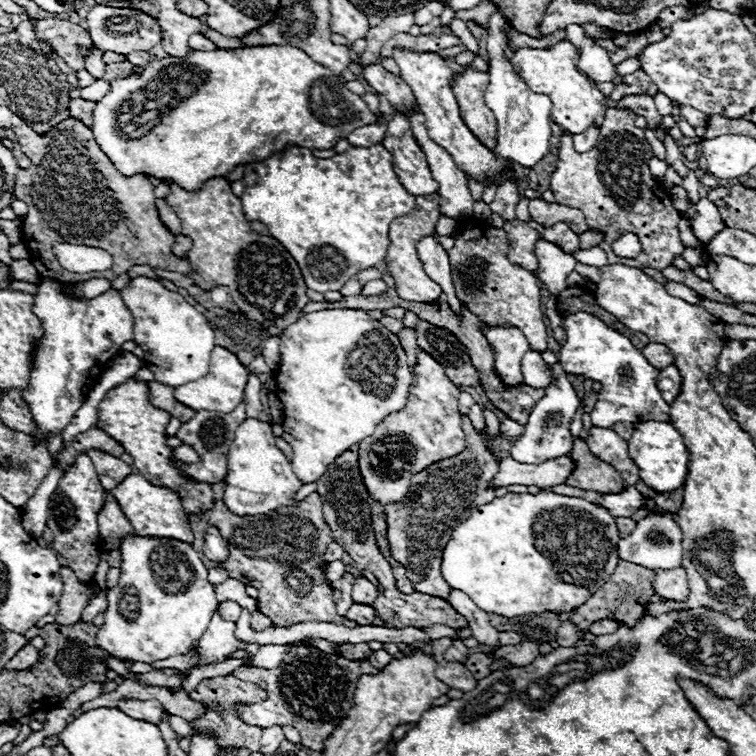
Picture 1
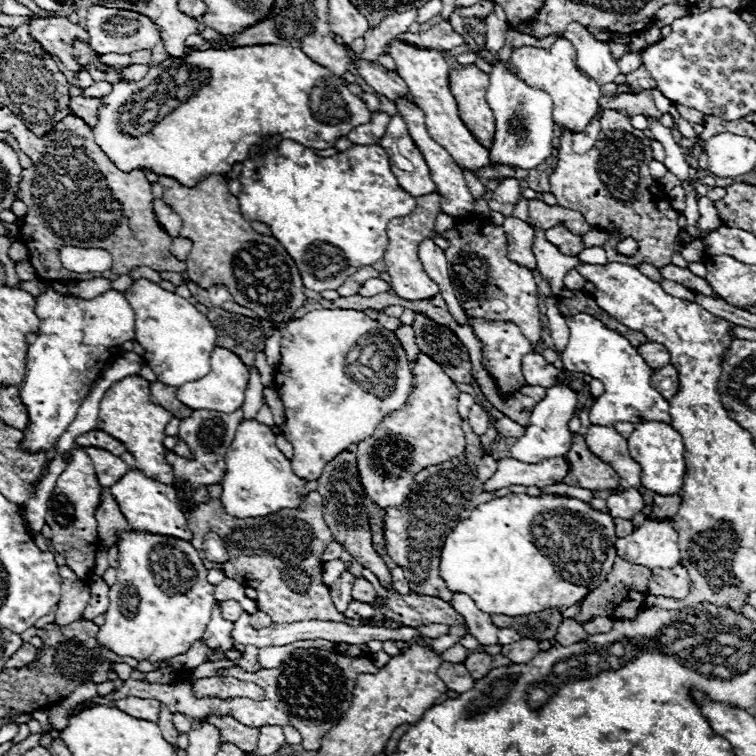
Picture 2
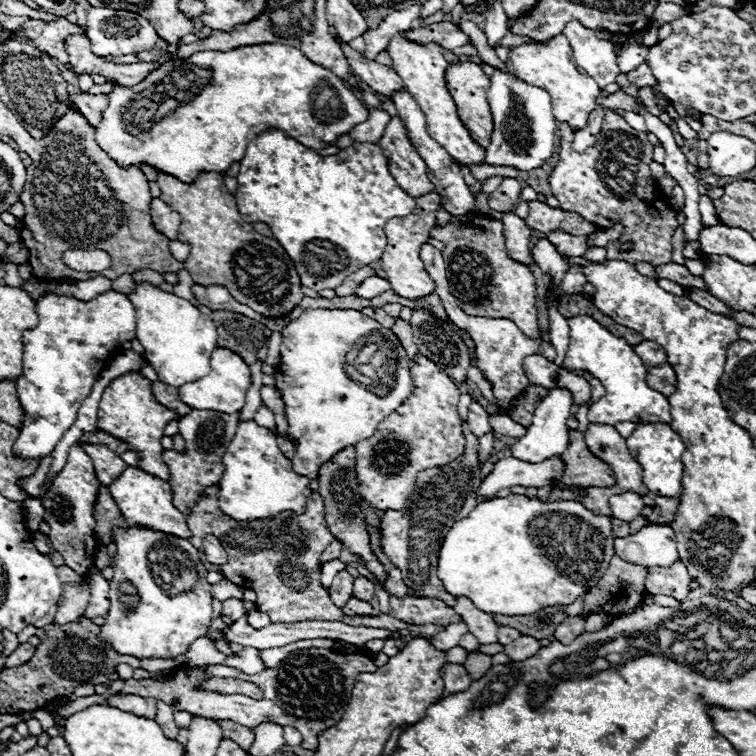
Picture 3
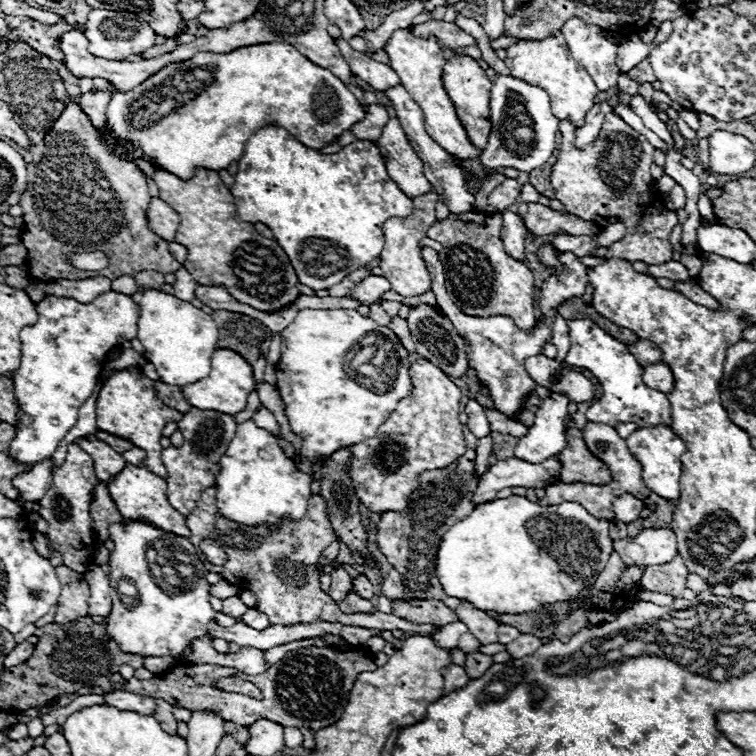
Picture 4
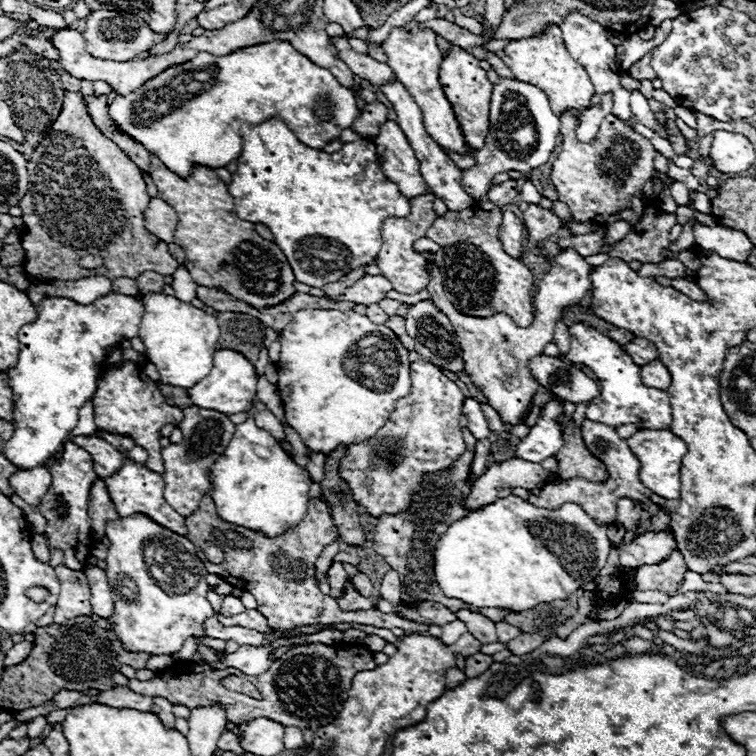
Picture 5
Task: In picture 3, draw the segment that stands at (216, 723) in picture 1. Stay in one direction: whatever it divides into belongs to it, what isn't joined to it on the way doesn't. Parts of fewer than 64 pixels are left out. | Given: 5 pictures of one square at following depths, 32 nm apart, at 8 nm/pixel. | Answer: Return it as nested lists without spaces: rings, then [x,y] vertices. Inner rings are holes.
[[[220,720],[220,726],[222,726],[222,730],[224,730],[224,738],[234,740],[240,748],[248,750],[248,746],[250,746],[252,740],[254,740],[254,734],[252,734],[250,728],[244,728],[244,726],[240,726],[240,724],[232,722],[232,720]]]

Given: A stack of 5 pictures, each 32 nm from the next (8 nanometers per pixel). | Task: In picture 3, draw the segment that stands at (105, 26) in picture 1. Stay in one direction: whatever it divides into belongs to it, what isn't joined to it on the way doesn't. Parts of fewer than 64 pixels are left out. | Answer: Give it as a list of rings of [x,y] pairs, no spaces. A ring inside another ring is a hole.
[[[90,8],[88,22],[86,22],[86,36],[90,40],[90,50],[96,56],[126,56],[136,54],[142,50],[150,50],[156,46],[158,34],[148,24],[146,18],[126,10],[108,10],[108,8]]]

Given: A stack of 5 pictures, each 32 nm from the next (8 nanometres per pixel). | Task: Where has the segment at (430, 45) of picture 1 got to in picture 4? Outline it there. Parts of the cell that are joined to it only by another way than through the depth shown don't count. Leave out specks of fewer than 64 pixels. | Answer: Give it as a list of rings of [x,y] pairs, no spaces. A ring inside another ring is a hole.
[[[428,20],[420,26],[416,26],[414,30],[416,36],[436,36],[438,40],[442,40],[448,48],[464,48],[464,46],[476,46],[474,36],[470,36],[468,32],[460,30],[454,22],[444,22],[444,20]]]

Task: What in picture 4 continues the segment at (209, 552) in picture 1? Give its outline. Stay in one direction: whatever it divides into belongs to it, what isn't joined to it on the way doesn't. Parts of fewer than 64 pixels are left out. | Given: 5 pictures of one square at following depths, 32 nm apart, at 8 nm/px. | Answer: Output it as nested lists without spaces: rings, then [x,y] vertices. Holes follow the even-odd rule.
[[[212,540],[202,542],[202,544],[200,544],[200,550],[206,554],[206,560],[212,562],[212,564],[220,564],[220,562],[224,562],[224,558],[226,558],[224,550],[222,550],[216,542],[212,542]]]

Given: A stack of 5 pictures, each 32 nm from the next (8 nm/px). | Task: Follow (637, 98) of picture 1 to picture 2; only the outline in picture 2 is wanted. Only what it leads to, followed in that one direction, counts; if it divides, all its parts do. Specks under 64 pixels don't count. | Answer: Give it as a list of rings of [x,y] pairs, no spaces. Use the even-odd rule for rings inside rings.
[[[642,90],[640,94],[619,94],[614,96],[603,96],[599,100],[602,109],[615,109],[630,112],[630,114],[644,114],[644,116],[654,116],[660,120],[660,112],[652,100],[650,90]]]

